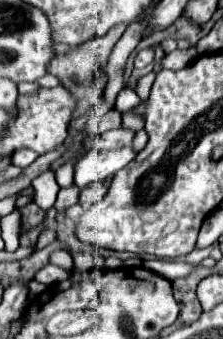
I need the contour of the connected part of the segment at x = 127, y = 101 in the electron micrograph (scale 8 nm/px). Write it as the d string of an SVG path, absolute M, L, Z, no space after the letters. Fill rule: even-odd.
M125 87L125 89L119 93L119 97L117 97L115 109L121 111L121 113L125 113L125 111L133 111L137 105L139 105L139 97L137 97L137 93L135 93L133 89Z

